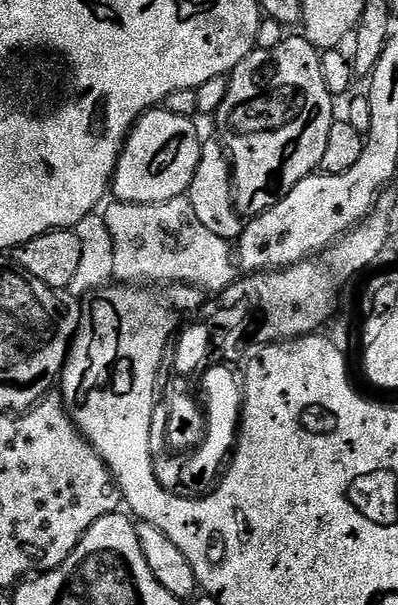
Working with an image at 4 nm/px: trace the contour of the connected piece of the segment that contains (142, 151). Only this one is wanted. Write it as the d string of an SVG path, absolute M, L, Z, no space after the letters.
M151 109L140 116L130 130L118 158L118 168L114 170L113 198L120 203L167 203L183 198L189 192L192 177L196 177L196 165L200 165L203 136L198 135L196 124L194 119L185 119L165 109Z

